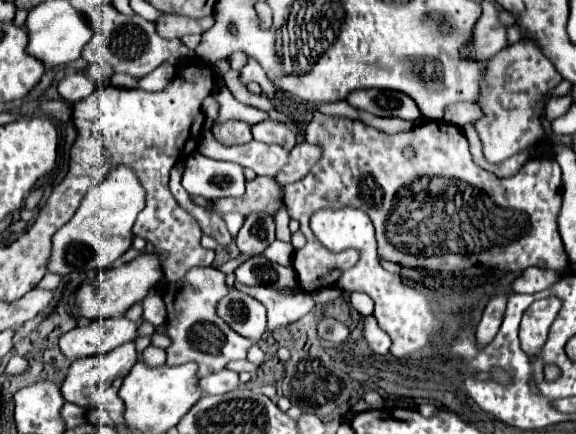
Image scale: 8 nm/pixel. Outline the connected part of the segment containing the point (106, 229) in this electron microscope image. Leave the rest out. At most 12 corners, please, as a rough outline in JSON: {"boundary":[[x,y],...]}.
{"boundary":[[119,165],[53,235],[49,273],[109,269],[147,191]]}

